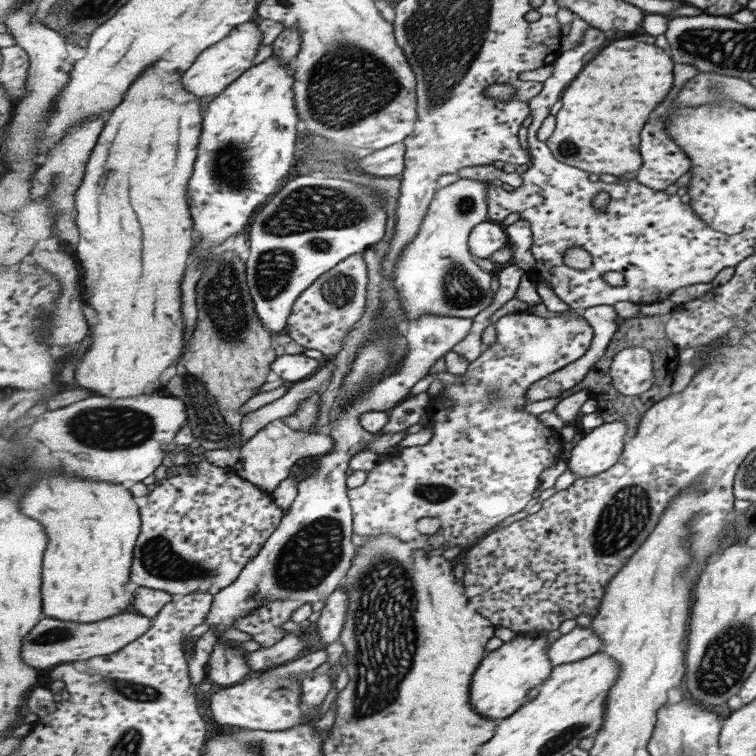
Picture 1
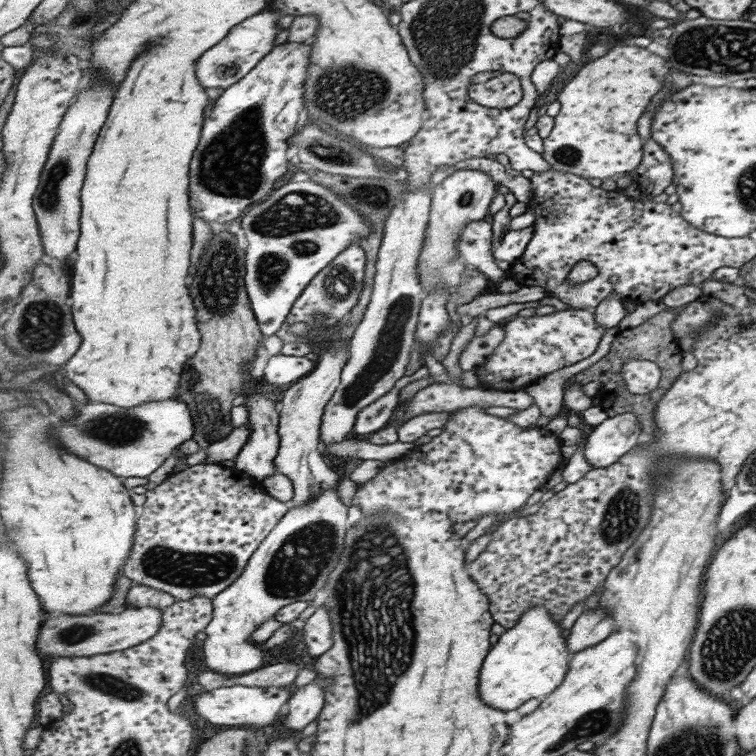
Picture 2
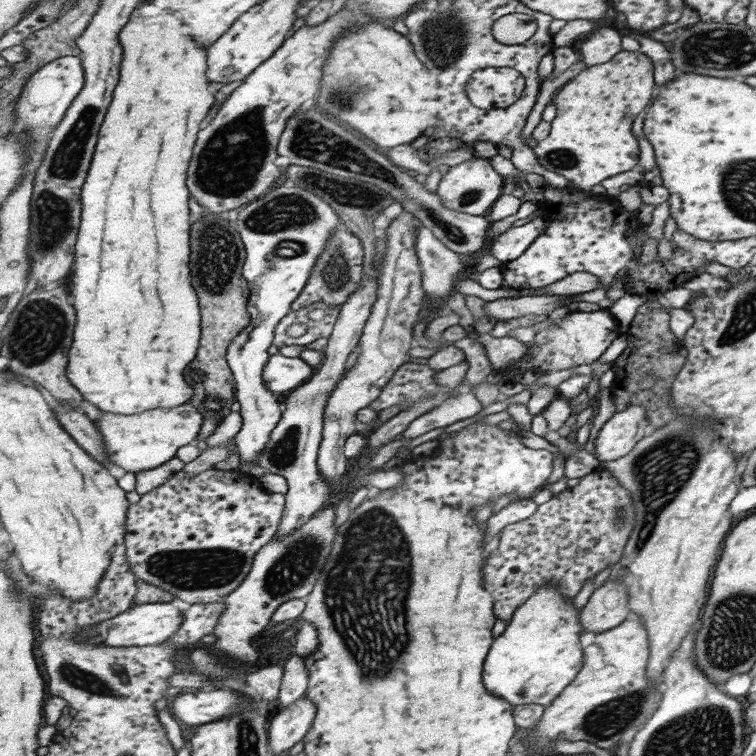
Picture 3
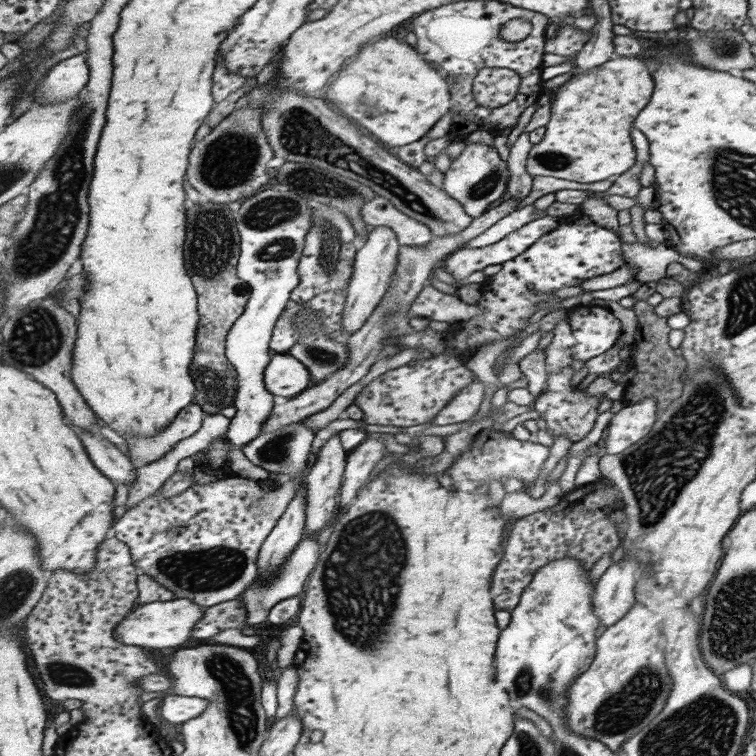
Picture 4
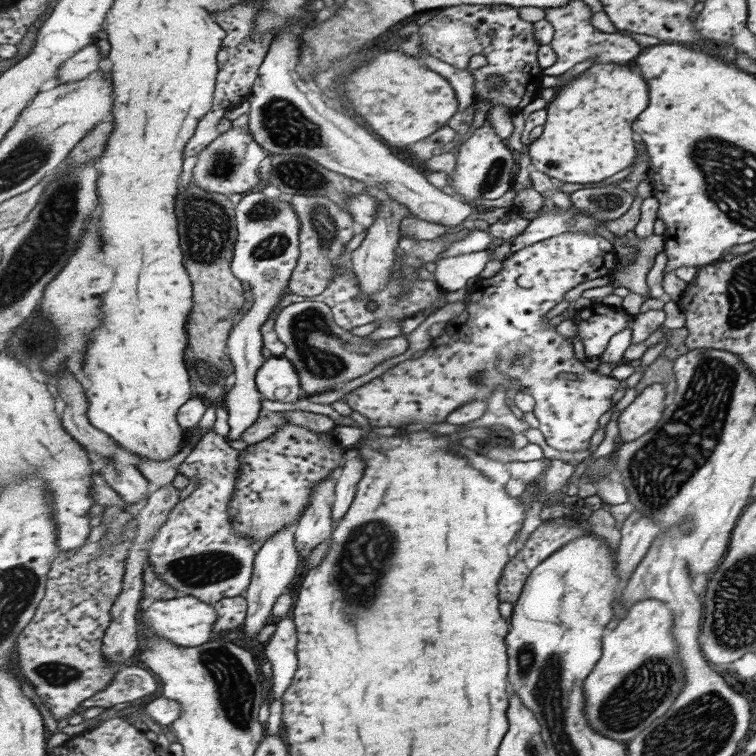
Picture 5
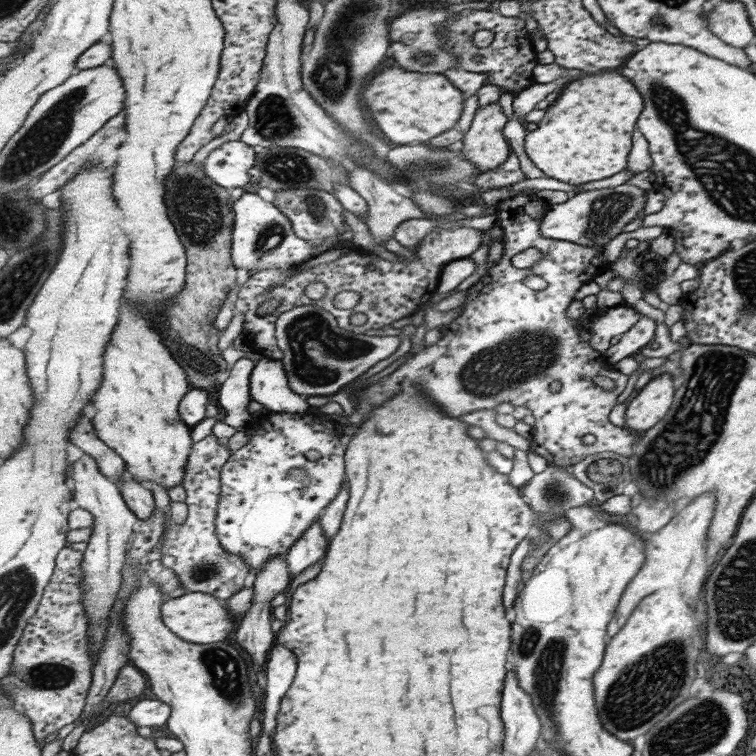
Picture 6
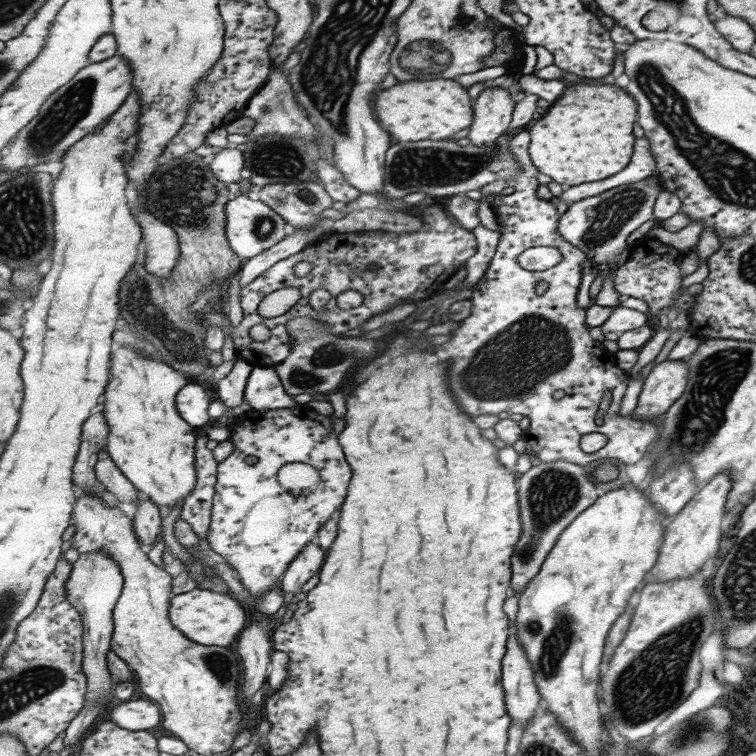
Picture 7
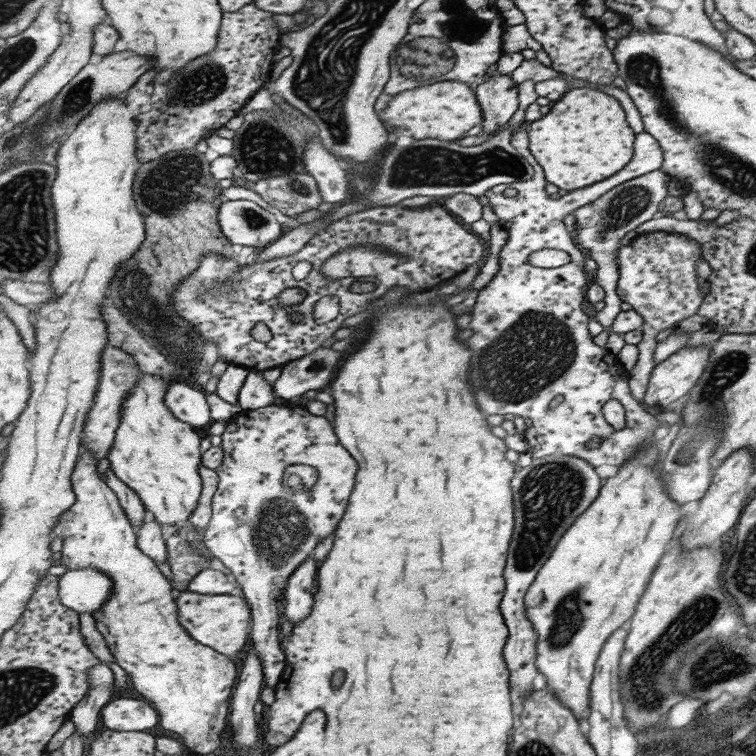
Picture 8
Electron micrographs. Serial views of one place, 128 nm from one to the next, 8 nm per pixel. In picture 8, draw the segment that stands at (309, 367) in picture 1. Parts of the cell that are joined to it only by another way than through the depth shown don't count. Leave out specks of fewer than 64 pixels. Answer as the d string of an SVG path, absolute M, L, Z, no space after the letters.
M251 370L248 380L239 393L238 403L244 410L257 410L273 405L275 398L277 394L275 394L274 383L269 384L262 371Z

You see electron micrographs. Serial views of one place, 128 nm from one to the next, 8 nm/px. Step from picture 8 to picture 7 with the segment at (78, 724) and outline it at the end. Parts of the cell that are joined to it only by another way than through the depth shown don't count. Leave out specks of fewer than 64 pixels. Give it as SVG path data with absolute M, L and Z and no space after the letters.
M97 550L91 554L82 554L74 562L74 568L68 581L68 597L84 620L84 671L89 681L87 703L105 703L112 691L113 674L109 670L107 652L111 650L114 632L114 611L124 590L124 577L119 562L110 554Z

